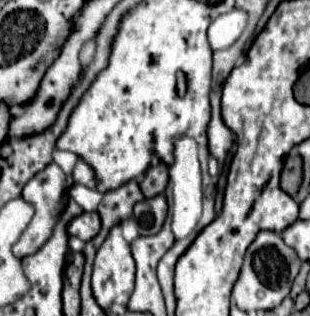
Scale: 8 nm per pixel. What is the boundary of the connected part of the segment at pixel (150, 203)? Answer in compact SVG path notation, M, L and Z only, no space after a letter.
M155 195L135 205L133 219L139 223L139 235L155 235L165 221L167 201L165 195Z

